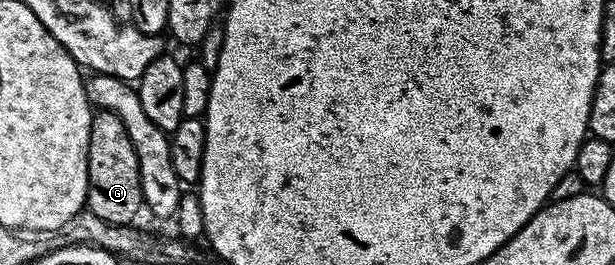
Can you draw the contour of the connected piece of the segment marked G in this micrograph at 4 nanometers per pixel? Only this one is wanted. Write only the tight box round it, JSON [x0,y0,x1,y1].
[87,110,143,225]

